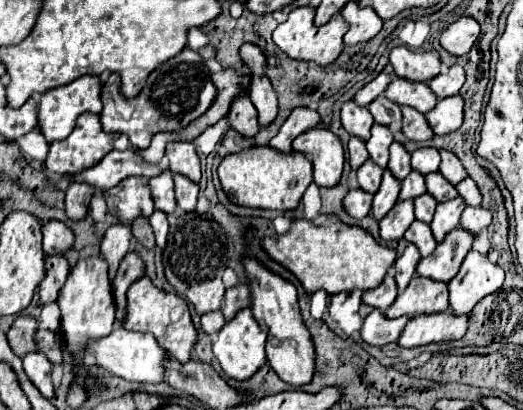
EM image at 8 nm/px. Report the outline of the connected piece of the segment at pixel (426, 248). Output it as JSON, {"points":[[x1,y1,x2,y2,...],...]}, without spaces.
{"points":[[415,221,415,223,407,229,407,233,405,233,403,237,419,249,421,257,427,257,427,255,431,255,431,253,435,251,435,245,437,245,437,243,435,243,435,237,431,235,431,229,429,229,427,223]]}

